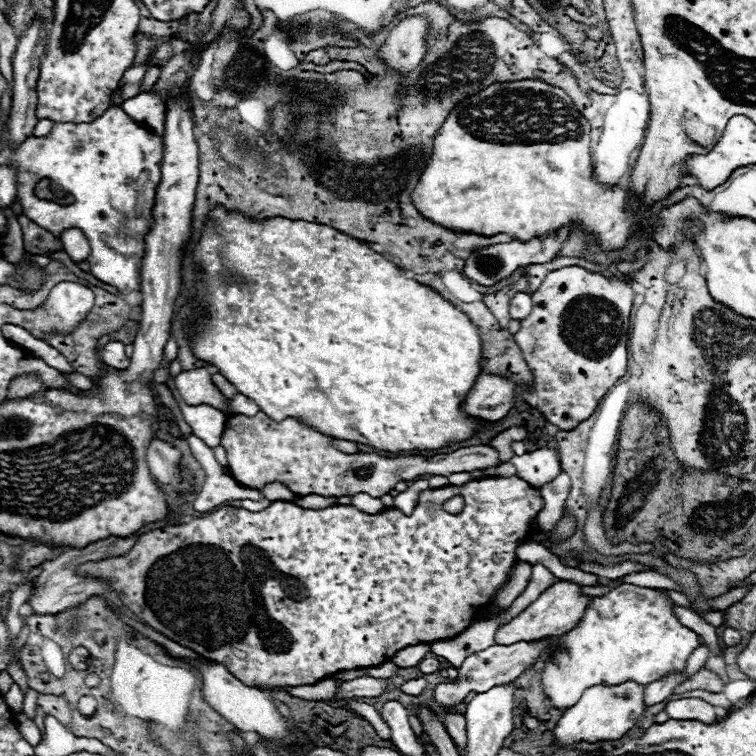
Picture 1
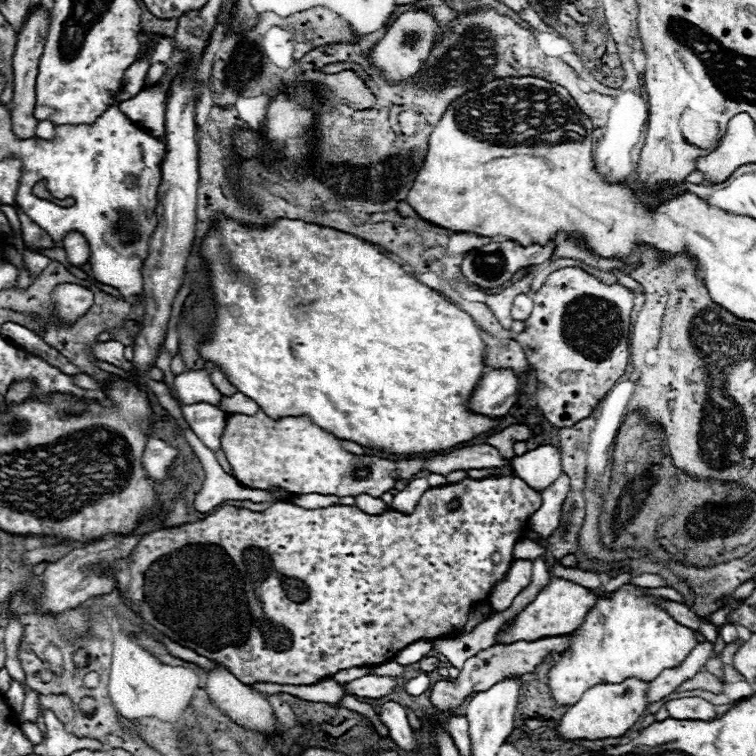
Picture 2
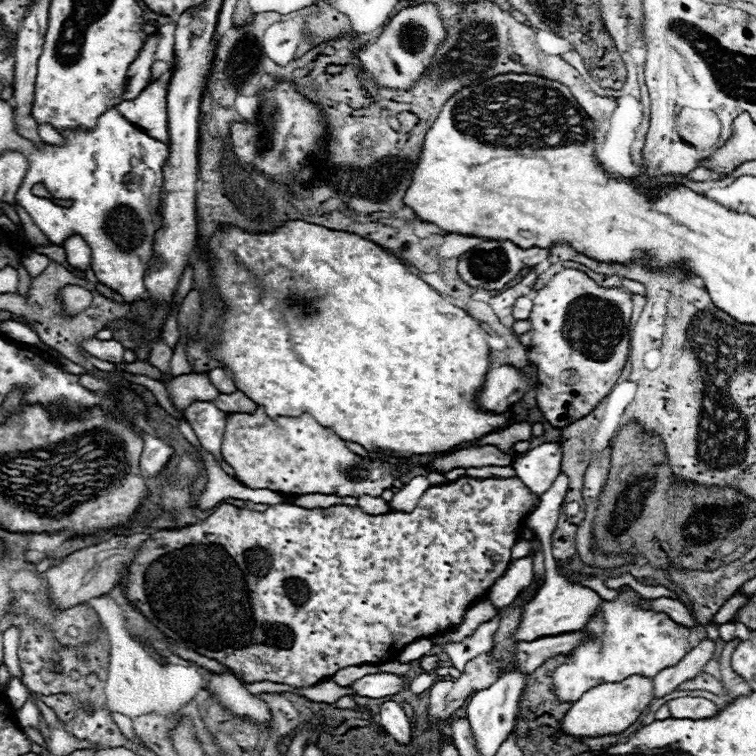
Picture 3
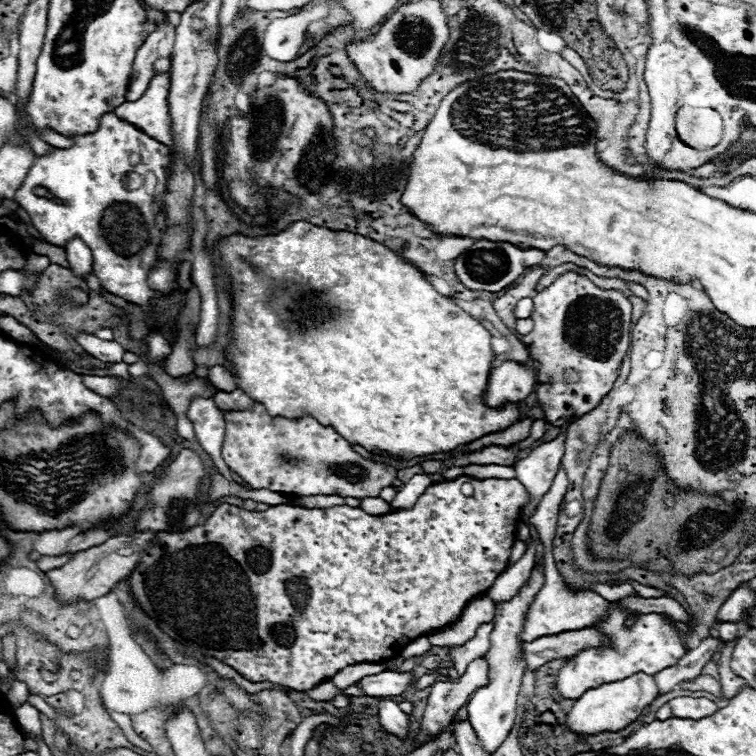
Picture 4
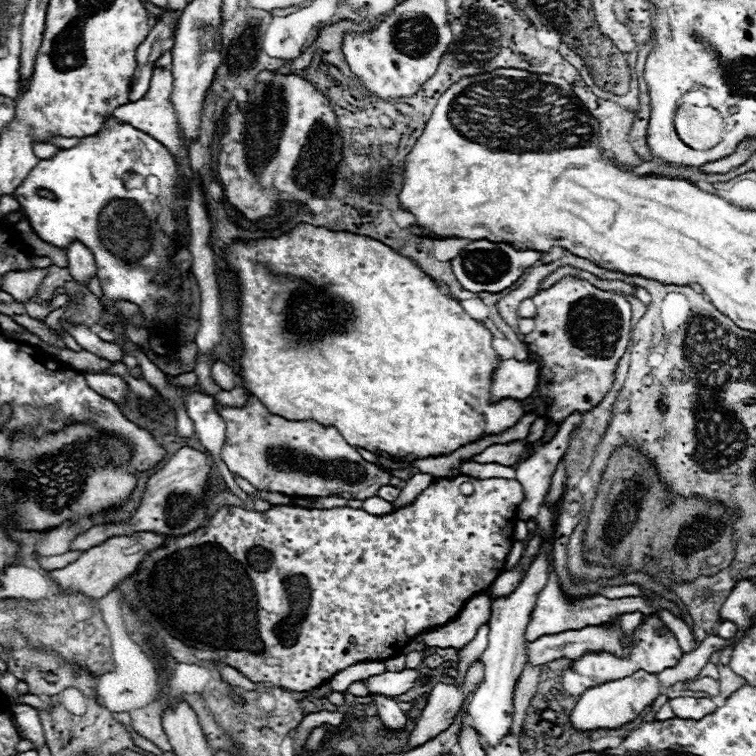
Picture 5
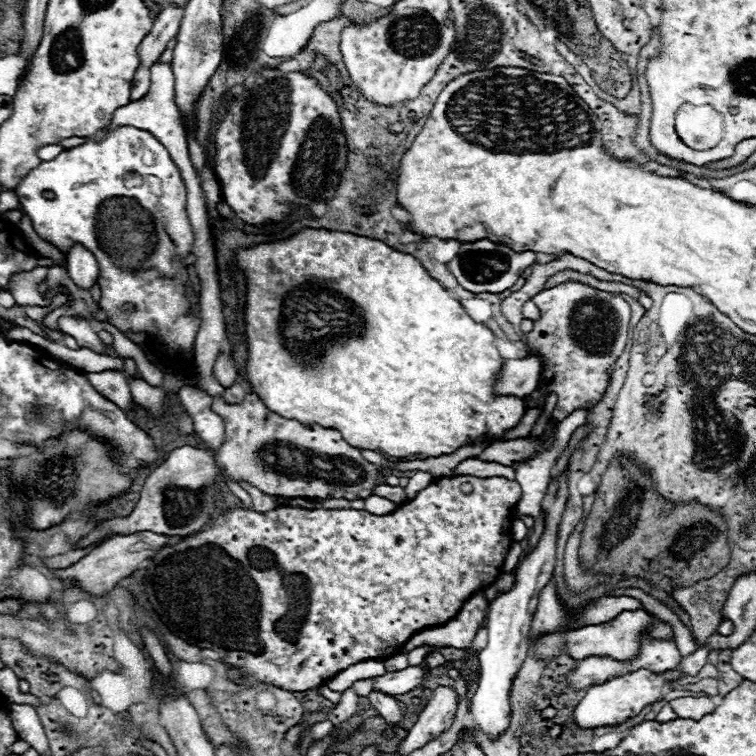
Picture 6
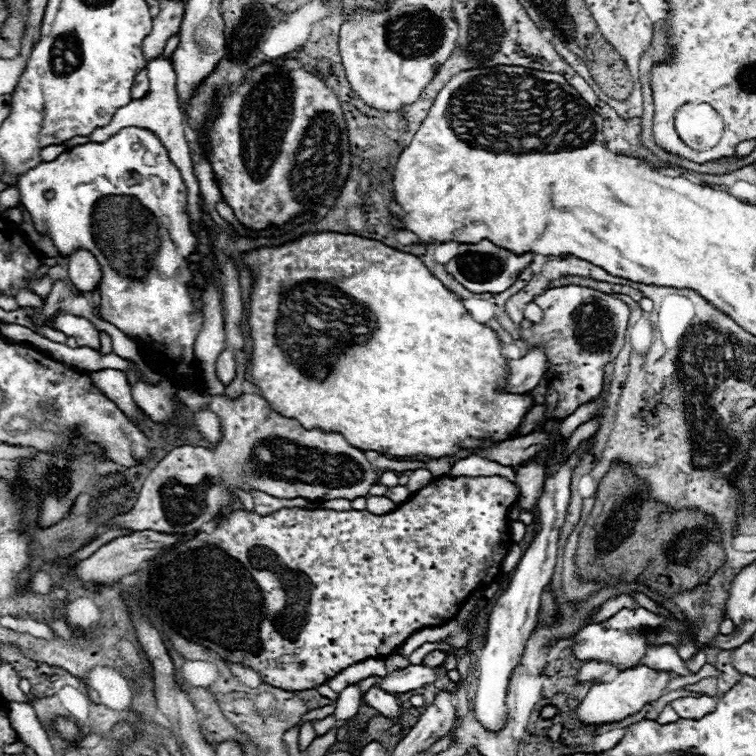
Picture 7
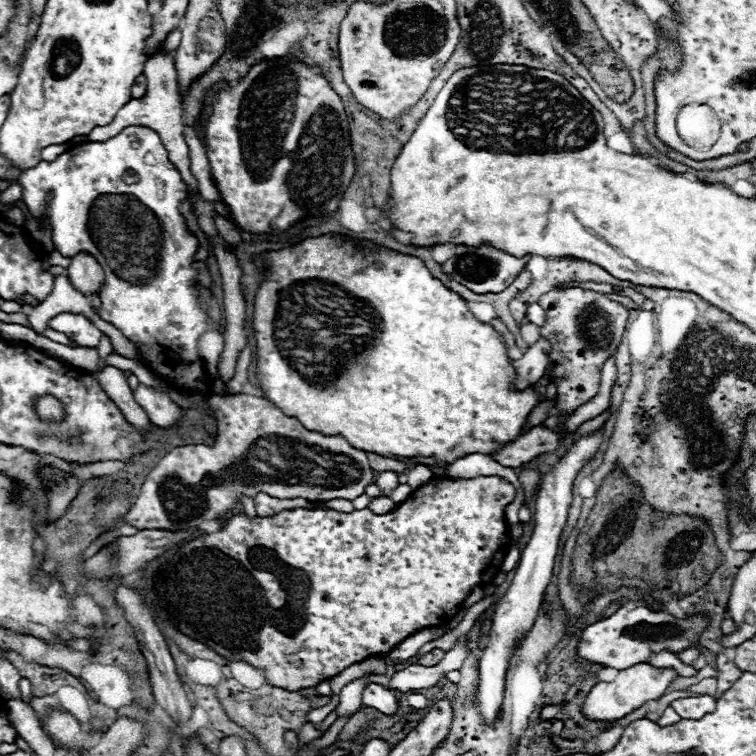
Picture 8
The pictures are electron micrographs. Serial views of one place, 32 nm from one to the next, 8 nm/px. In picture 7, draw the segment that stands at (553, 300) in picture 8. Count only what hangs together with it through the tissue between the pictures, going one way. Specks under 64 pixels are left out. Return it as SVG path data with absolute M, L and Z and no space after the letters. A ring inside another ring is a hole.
M576 284L551 288L538 296L534 302L544 310L544 316L548 316L548 318L544 318L544 322L534 326L536 340L532 342L532 346L544 344L544 352L548 358L548 368L546 368L544 376L546 376L550 388L554 388L558 392L558 406L554 410L554 418L562 420L568 414L572 414L578 406L588 404L600 396L602 386L604 386L604 368L608 362L616 360L616 356L620 354L620 350L626 342L630 308L628 308L628 304L624 304L622 300L618 300L610 294L604 294L604 292L598 292L592 288L584 288L584 286L576 286Z

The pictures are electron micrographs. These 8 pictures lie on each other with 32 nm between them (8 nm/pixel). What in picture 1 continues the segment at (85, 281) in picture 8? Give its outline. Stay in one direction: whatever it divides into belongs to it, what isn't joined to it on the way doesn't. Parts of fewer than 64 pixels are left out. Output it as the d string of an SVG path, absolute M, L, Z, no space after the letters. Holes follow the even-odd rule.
M68 228L68 230L64 230L64 232L60 234L60 240L62 240L62 244L64 244L66 254L68 254L74 262L82 262L82 260L88 258L88 254L90 254L90 244L88 244L88 240L86 240L86 236L84 236L82 230L78 230L78 228Z

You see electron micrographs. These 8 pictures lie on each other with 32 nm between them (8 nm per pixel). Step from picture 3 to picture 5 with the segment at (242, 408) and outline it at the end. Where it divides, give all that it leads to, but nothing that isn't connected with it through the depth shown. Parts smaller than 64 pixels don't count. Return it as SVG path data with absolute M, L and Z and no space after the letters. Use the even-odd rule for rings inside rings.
M236 386L236 388L230 390L230 392L226 392L226 390L218 392L218 394L214 396L214 400L216 400L218 404L222 404L222 406L244 406L244 404L248 402L248 394L246 394L240 386Z

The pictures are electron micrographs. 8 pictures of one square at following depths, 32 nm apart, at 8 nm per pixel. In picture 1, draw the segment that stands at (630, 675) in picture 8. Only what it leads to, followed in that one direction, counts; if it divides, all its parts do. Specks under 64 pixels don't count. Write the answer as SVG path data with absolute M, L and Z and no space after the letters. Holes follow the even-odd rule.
M624 682L620 686L592 686L582 698L570 706L562 718L552 728L554 742L564 748L578 742L602 742L602 740L618 740L622 738L644 714L644 686L636 682Z

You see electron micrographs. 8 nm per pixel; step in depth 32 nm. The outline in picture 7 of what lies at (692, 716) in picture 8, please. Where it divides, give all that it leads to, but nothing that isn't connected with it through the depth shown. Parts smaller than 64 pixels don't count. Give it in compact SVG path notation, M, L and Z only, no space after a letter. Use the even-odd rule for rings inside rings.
M688 696L688 698L678 698L670 702L670 706L676 710L680 718L690 718L690 720L700 720L704 714L710 714L716 708L716 702L710 696Z

